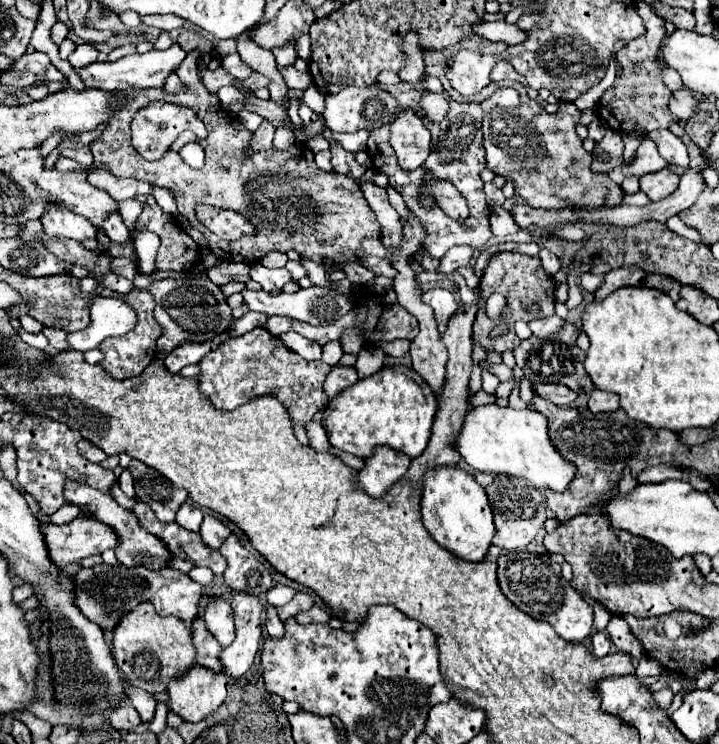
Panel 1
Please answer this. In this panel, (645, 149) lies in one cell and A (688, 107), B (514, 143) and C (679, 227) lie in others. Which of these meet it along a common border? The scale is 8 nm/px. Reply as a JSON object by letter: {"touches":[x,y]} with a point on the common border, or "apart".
{"A":"apart","B":{"touches":[613,180]},"C":"apart"}

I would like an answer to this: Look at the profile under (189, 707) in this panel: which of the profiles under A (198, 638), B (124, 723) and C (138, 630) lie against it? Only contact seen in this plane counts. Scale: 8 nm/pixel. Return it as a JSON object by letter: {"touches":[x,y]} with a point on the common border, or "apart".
{"A":{"touches":[209,667]},"B":"apart","C":{"touches":[177,676]}}

